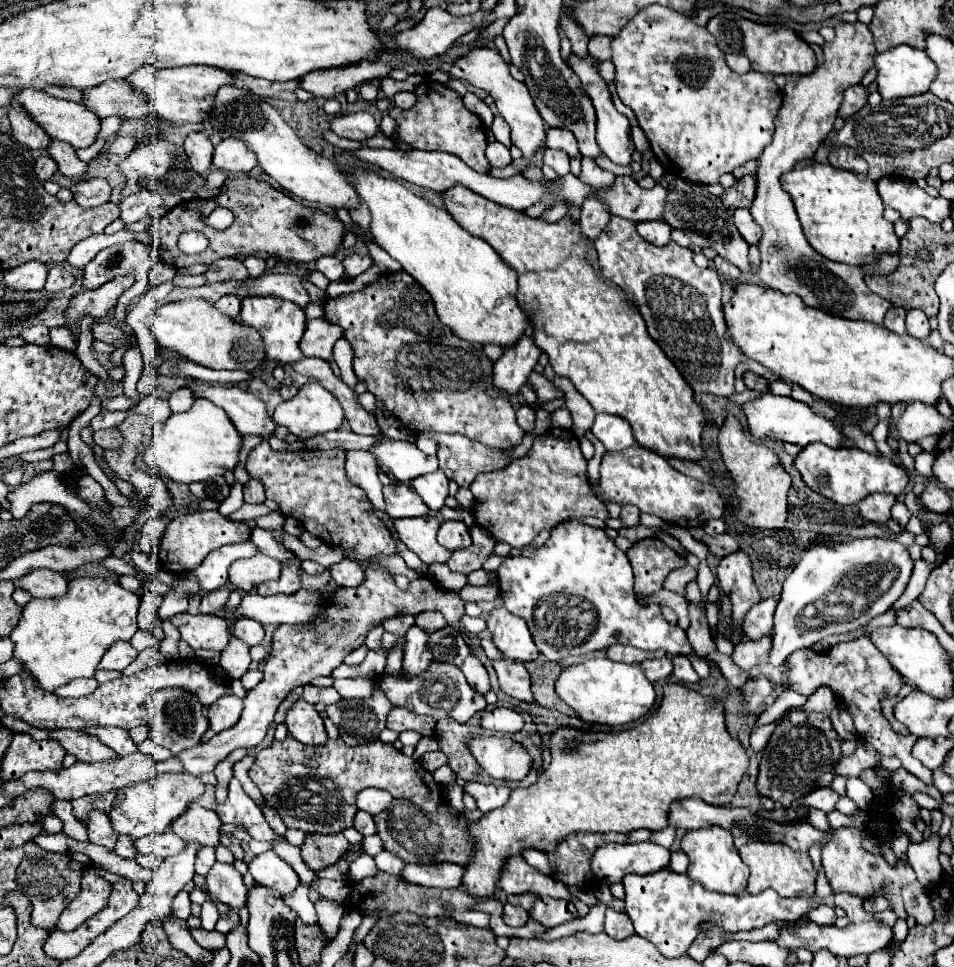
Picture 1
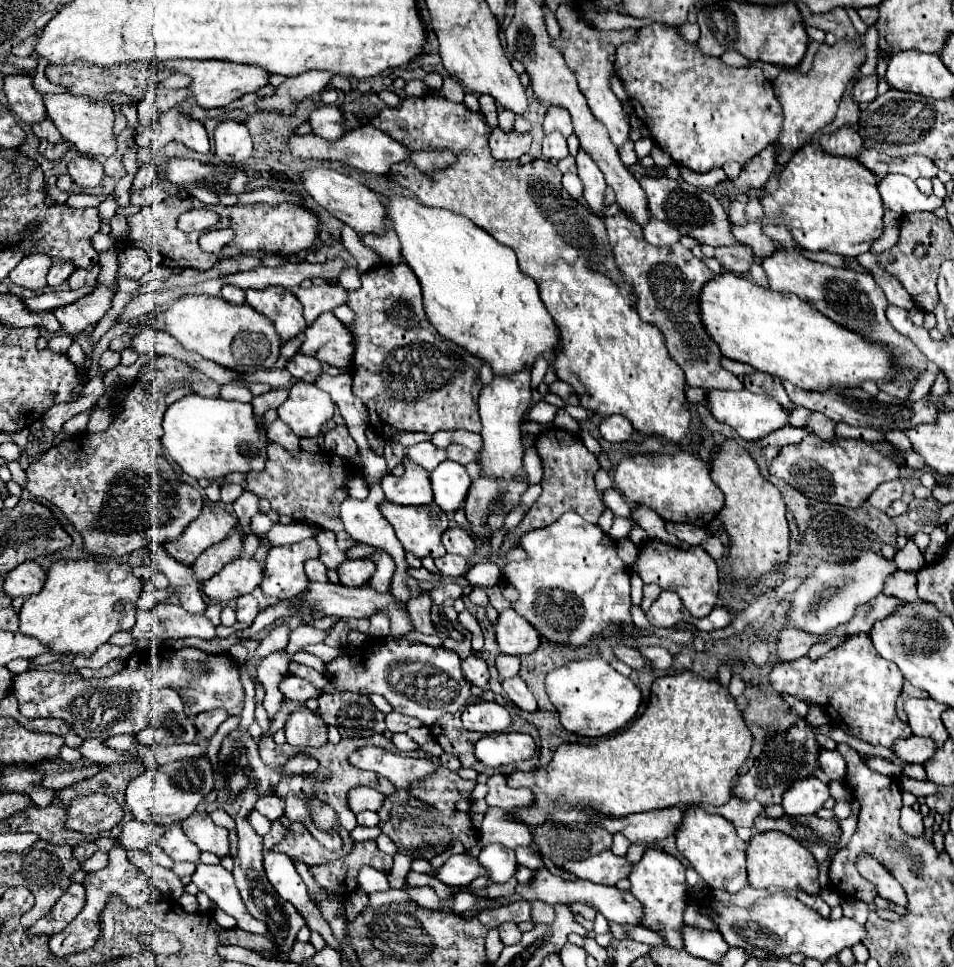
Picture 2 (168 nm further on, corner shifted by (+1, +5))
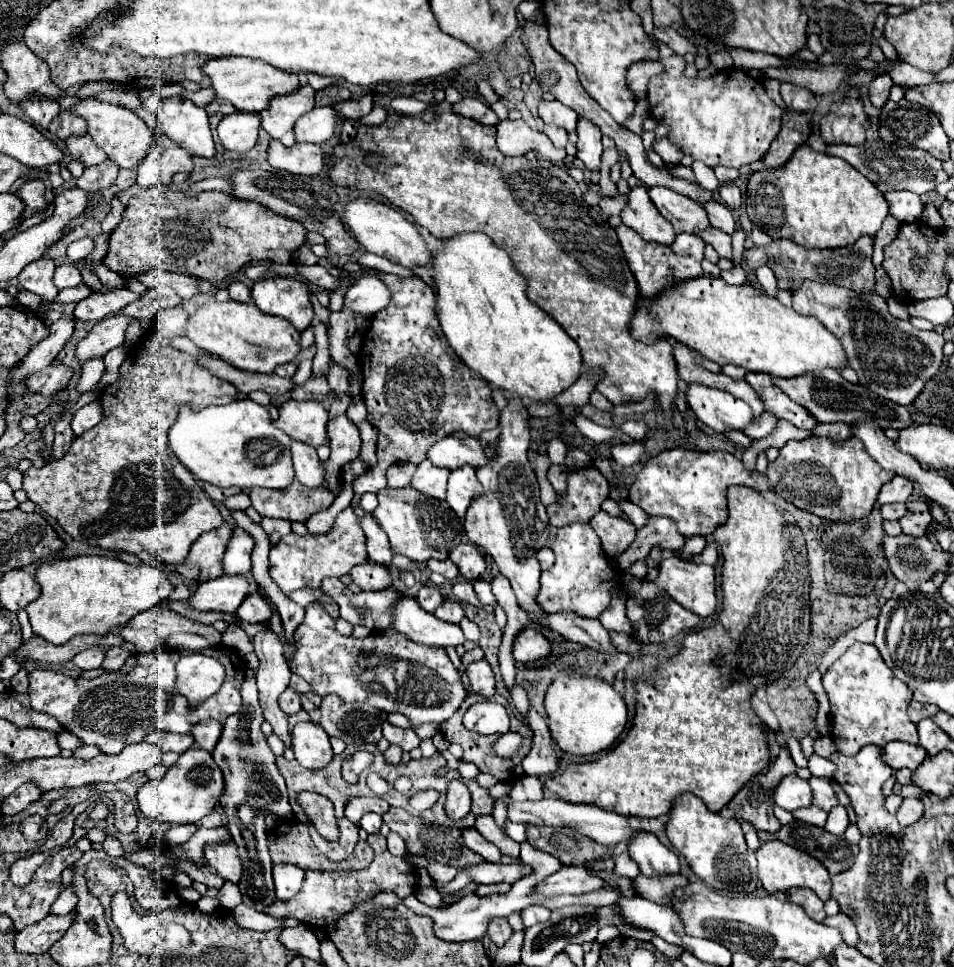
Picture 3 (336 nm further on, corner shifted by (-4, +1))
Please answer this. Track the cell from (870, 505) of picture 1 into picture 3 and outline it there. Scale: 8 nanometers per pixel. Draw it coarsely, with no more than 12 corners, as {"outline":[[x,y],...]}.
{"outline":[[896,475],[884,483],[878,503],[906,503],[914,483]]}

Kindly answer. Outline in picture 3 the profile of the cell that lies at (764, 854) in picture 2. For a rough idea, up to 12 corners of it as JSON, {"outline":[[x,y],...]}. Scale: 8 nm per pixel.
{"outline":[[776,841],[756,851],[768,893],[808,887],[830,897],[830,875],[812,855]]}

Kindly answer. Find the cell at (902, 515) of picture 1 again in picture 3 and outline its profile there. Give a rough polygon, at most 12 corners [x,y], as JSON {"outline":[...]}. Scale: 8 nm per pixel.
{"outline":[[906,503],[882,505],[884,519],[902,519]]}

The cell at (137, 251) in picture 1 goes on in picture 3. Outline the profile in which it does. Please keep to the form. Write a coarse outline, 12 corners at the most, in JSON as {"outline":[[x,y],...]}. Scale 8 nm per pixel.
{"outline":[[84,283],[62,289],[56,301],[78,303],[92,293]]}

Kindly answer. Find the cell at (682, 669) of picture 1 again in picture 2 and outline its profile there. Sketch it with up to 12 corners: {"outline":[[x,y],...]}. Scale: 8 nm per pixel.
{"outline":[[639,647],[647,655],[653,669],[665,671],[671,665],[671,655],[663,647]]}

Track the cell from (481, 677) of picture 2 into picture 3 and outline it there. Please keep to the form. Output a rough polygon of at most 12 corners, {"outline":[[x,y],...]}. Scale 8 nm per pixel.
{"outline":[[474,661],[466,675],[476,693],[490,699],[494,673],[488,661]]}

